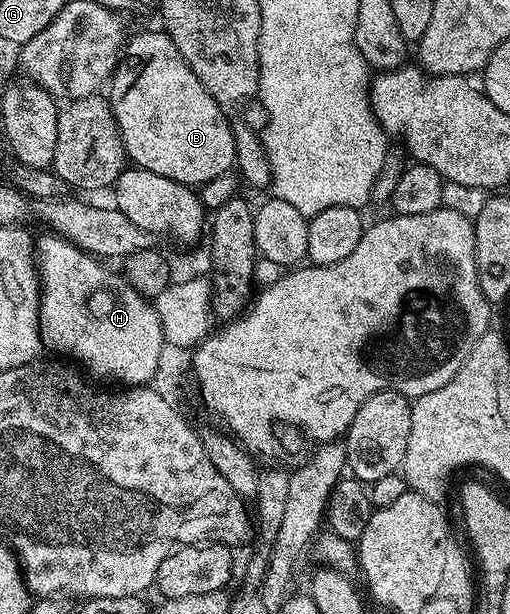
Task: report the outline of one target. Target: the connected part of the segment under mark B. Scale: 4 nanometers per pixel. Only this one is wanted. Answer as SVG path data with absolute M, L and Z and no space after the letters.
M164 31L138 33L129 38L119 60L118 68L109 82L108 100L114 121L120 131L120 139L126 148L126 156L137 168L156 171L164 179L172 179L181 185L201 187L208 179L224 175L235 168L234 131L231 118L218 106L216 99L204 91L204 83L192 75L192 67L176 51L176 43Z

